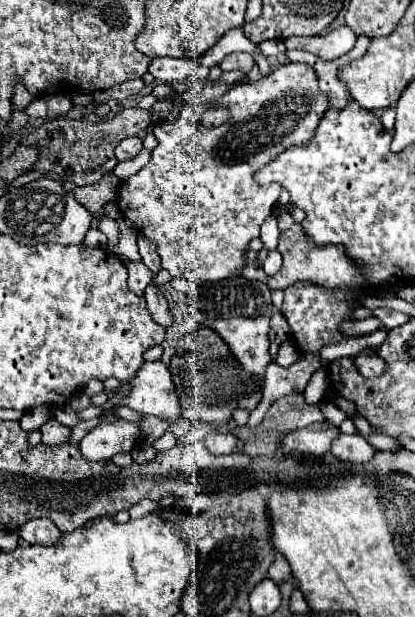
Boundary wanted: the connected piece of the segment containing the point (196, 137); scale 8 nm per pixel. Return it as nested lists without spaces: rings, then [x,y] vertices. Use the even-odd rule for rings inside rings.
[[[284,63],[256,83],[232,87],[212,105],[226,107],[230,111],[230,121],[210,129],[192,125],[190,119],[184,117],[154,125],[152,131],[158,137],[158,147],[152,151],[152,159],[138,173],[122,181],[118,189],[118,207],[142,235],[156,243],[162,267],[172,277],[186,279],[192,285],[228,279],[244,269],[250,241],[260,237],[260,225],[272,213],[282,191],[278,183],[258,185],[254,173],[274,161],[282,151],[308,145],[322,115],[330,107],[330,97],[318,87],[318,75],[310,65]]]

